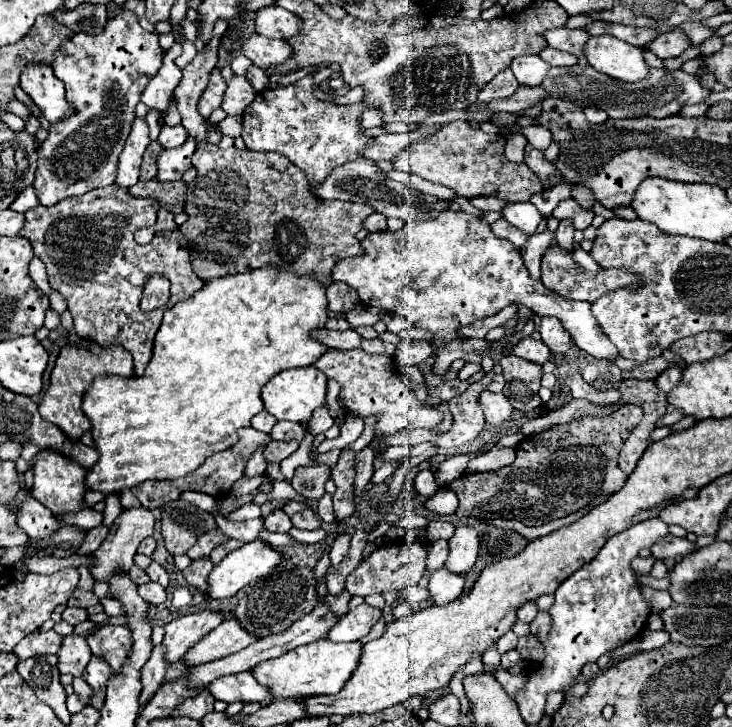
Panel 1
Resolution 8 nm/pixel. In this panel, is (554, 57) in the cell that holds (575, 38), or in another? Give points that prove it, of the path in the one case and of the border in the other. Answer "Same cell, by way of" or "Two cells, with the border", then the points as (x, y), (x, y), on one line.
Two cells, with the border (545, 48), (551, 47), (552, 49), (559, 49), (560, 51), (567, 51), (572, 55), (577, 55), (578, 64)

